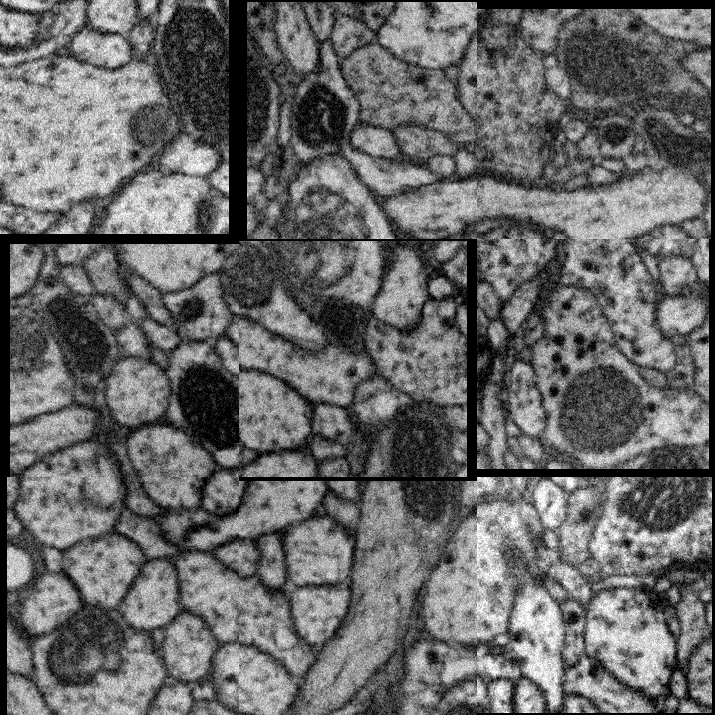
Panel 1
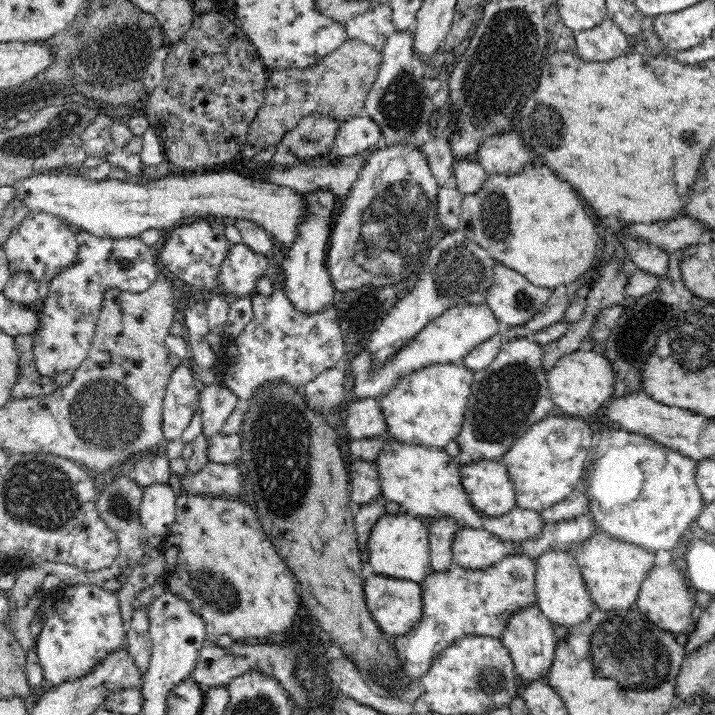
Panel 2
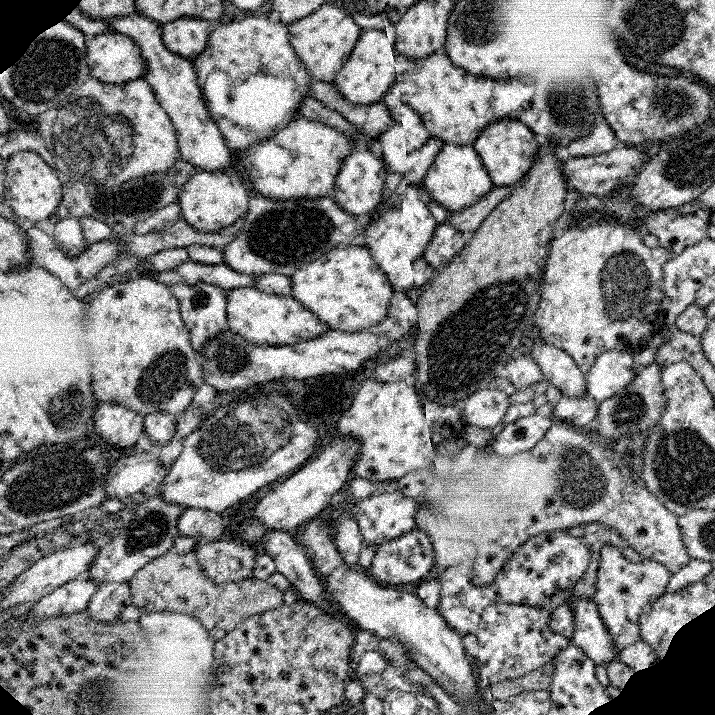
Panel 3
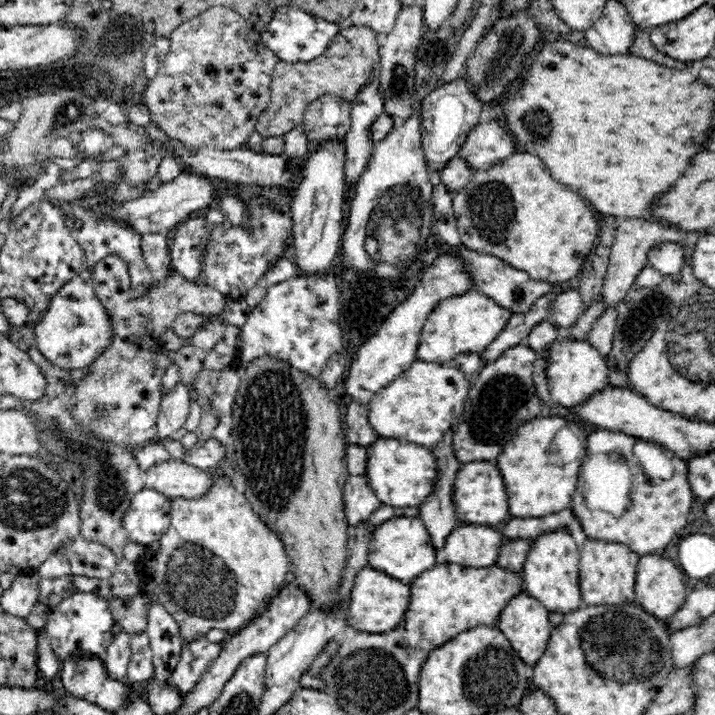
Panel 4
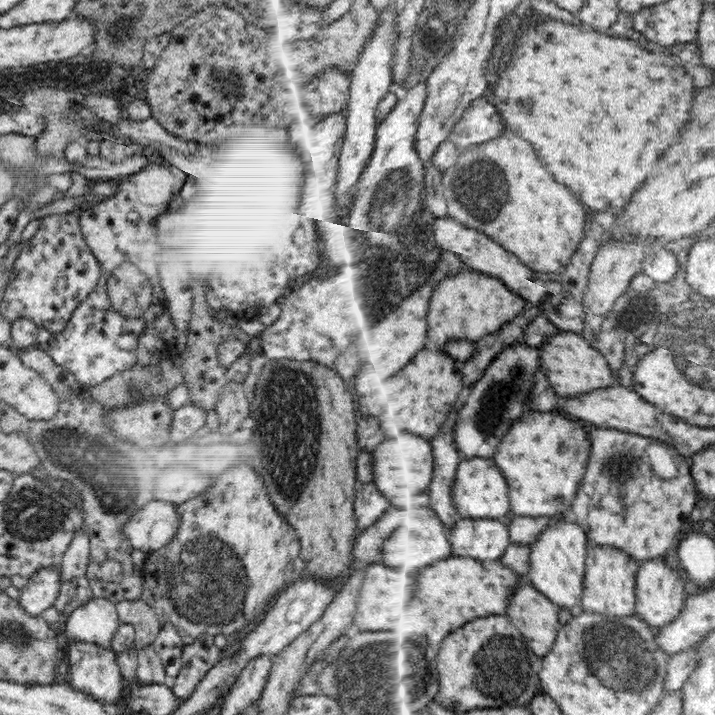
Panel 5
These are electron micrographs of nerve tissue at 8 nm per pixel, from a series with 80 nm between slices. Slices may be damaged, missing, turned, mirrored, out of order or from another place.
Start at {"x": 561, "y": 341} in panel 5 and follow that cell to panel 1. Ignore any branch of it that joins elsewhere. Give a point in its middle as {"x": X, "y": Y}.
{"x": 136, "y": 393}

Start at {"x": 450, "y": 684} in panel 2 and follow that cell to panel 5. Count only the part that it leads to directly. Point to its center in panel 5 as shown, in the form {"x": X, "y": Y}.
{"x": 493, "y": 663}

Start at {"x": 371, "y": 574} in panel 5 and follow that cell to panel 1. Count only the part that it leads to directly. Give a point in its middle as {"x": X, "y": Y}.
{"x": 316, "y": 611}

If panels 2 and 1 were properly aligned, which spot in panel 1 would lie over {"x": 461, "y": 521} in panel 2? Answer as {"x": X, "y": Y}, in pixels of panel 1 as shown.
{"x": 252, "y": 527}

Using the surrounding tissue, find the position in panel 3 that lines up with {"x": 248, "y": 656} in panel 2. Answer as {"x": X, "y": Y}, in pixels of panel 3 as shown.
{"x": 648, "y": 212}

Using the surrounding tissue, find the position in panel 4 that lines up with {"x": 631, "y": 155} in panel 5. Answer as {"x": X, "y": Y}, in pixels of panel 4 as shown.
{"x": 644, "y": 163}

